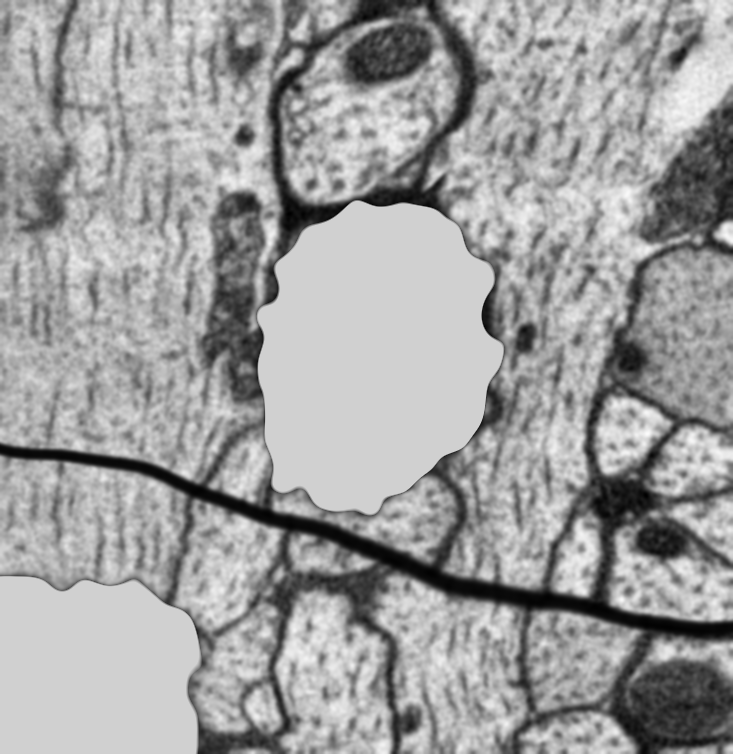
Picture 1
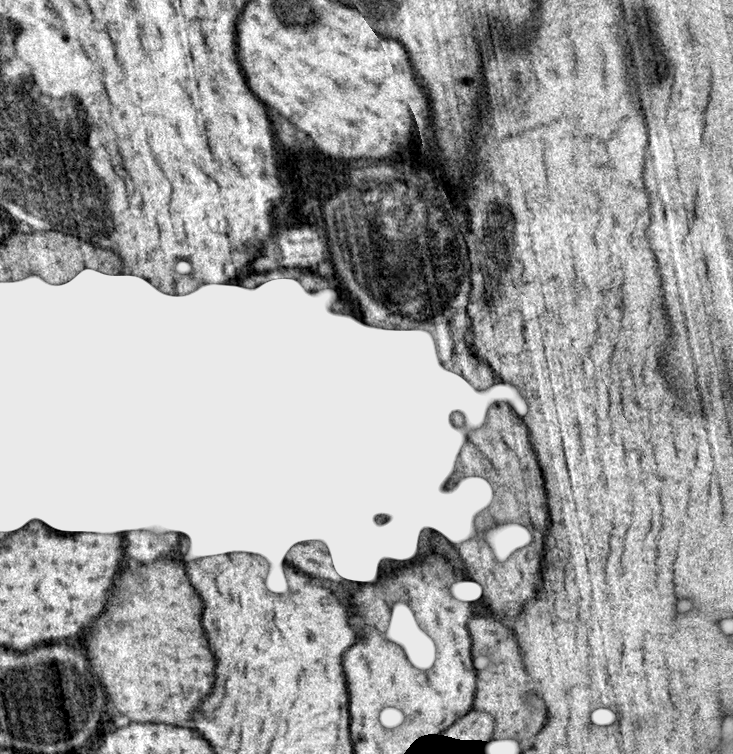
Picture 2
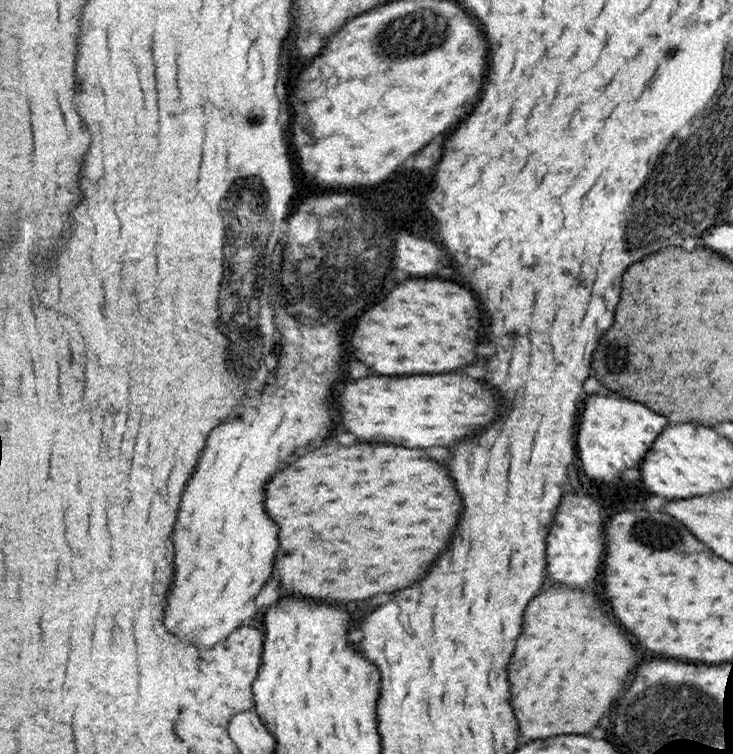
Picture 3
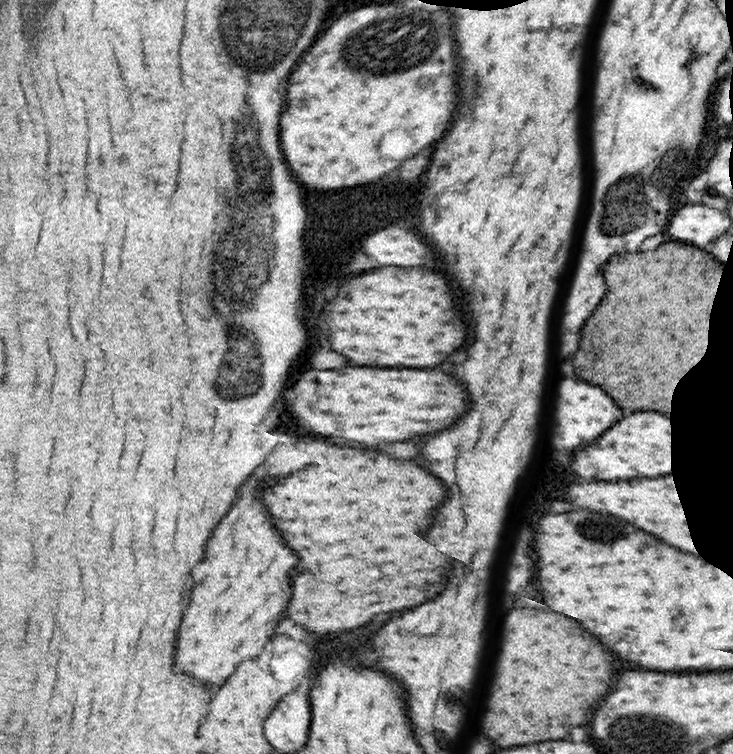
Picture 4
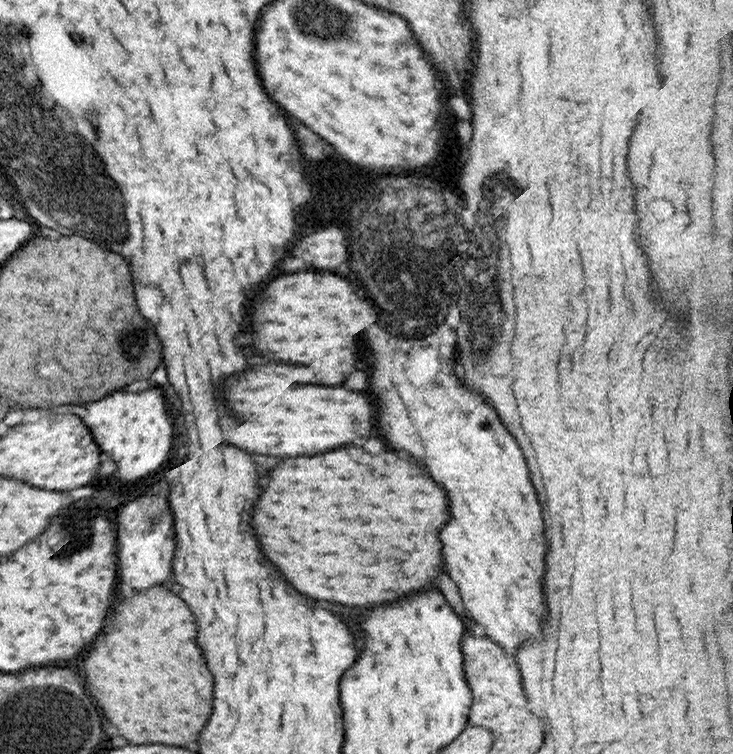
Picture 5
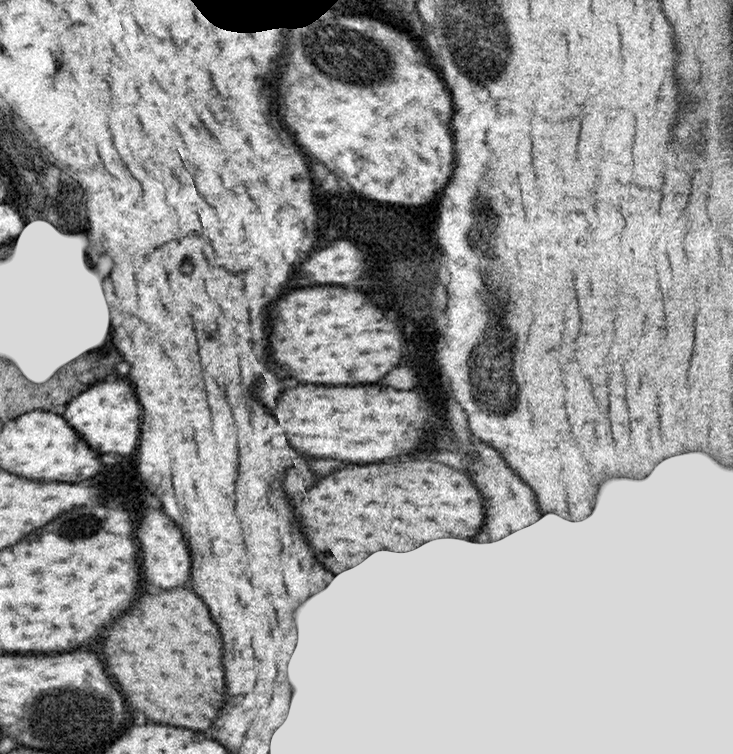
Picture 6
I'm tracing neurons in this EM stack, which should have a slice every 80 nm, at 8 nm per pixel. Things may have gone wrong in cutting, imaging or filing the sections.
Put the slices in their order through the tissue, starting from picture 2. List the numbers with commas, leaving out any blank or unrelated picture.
2, 5, 3, 1, 6, 4

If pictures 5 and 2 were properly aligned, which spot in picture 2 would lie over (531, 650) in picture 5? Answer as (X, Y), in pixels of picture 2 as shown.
(536, 629)

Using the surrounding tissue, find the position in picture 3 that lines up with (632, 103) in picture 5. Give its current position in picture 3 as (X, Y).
(112, 112)

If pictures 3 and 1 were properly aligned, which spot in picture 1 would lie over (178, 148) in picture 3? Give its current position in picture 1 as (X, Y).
(165, 166)

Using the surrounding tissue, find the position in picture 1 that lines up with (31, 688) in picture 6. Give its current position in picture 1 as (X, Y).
(710, 674)

